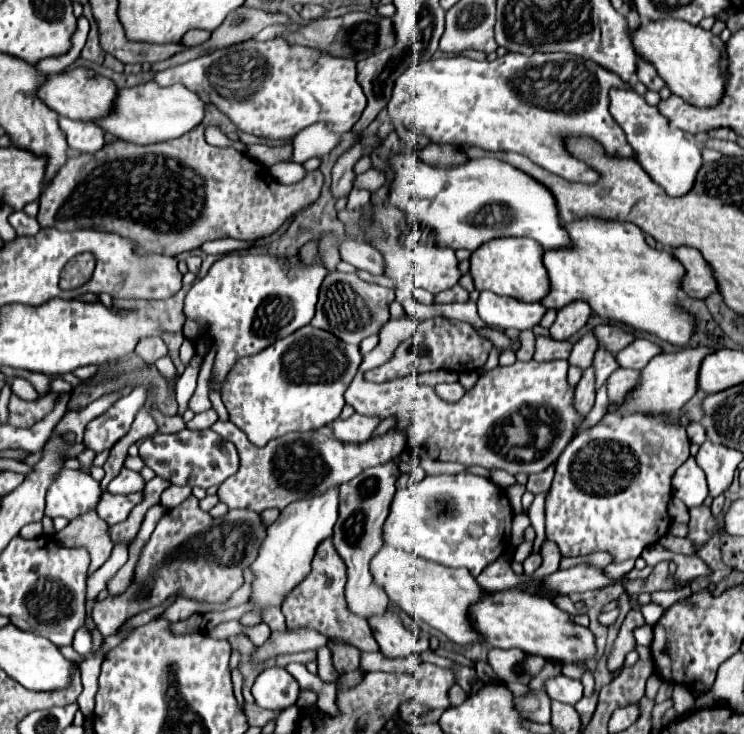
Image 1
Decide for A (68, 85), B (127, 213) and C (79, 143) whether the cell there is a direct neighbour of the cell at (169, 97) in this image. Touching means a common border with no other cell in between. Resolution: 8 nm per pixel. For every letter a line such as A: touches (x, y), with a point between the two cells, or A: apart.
A: touches (114, 108)
B: touches (159, 141)
C: touches (100, 127)

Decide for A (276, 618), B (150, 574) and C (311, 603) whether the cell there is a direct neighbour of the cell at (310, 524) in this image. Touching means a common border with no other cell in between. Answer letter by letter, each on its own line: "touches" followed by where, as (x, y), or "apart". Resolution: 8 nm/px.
A: touches (265, 609)
B: touches (258, 548)
C: touches (309, 569)

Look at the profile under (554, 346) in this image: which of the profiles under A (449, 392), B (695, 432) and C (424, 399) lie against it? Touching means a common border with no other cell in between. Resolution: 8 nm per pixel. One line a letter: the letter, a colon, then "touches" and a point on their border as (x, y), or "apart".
A: apart
B: apart
C: touches (549, 360)

